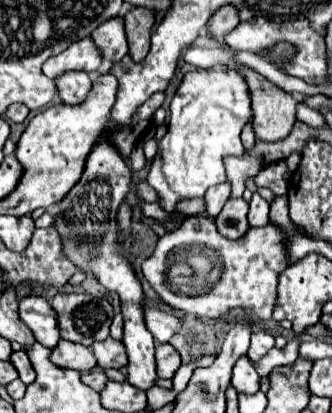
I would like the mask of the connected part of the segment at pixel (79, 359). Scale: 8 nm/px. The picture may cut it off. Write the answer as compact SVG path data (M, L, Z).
M59 341L57 347L51 351L49 357L57 367L63 369L75 369L79 373L91 371L97 365L97 359L93 351L81 343L71 343L71 341Z

